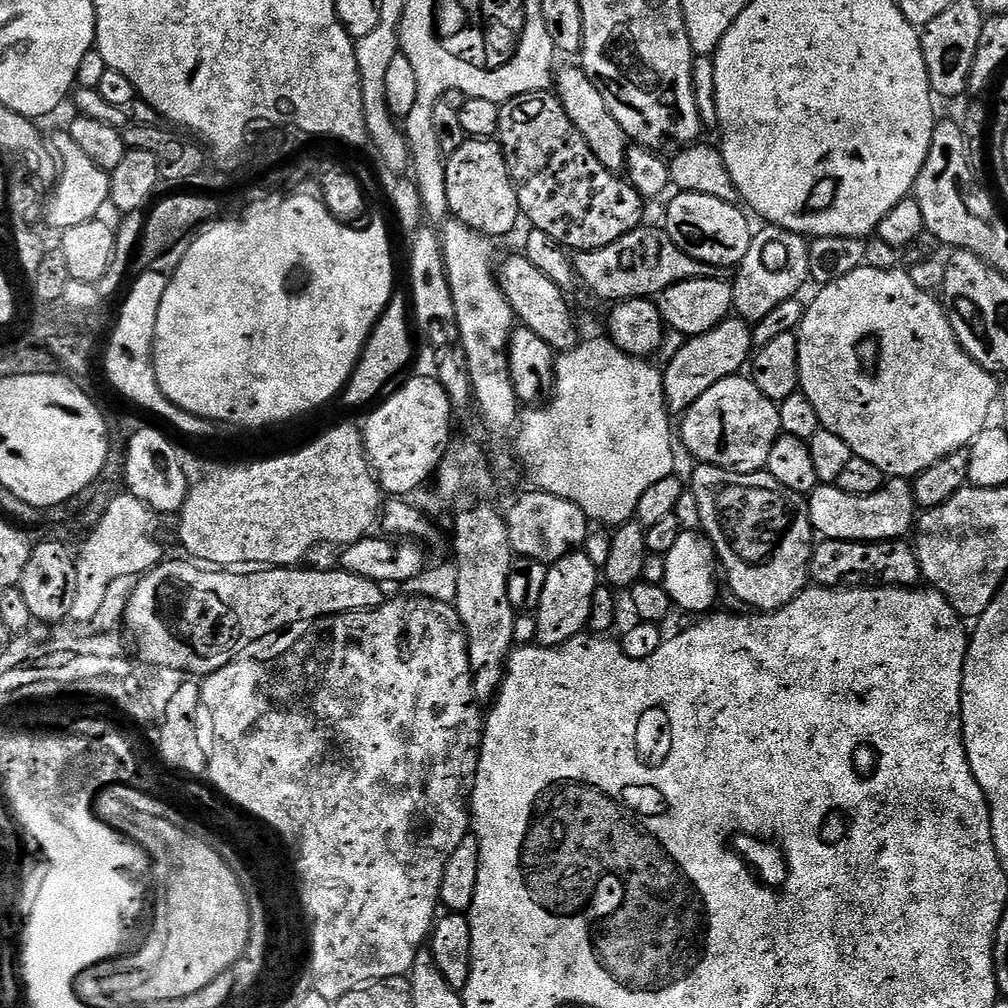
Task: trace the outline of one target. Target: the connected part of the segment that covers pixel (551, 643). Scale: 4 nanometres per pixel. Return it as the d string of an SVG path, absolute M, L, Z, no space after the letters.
M584 550L569 552L550 564L546 586L542 589L540 604L534 609L536 640L541 648L553 648L570 642L588 628L594 590L602 584L602 572L597 561L591 560Z

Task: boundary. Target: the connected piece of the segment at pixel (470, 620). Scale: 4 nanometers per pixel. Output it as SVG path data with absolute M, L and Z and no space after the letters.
M488 504L462 509L456 516L456 537L452 544L456 547L454 563L458 570L458 594L454 607L464 633L468 635L468 657L476 699L491 701L504 680L504 670L514 648L512 639L516 636L518 616L517 608L510 602L508 589L514 553L505 517Z

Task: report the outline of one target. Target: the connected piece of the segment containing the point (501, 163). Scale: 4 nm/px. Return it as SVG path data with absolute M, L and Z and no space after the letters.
M468 138L465 139L462 146L458 146L458 150L450 153L446 160L446 202L449 213L455 219L461 220L466 226L493 238L510 235L515 230L516 223L521 223L522 213L516 187L504 157L504 149L495 139L474 140Z

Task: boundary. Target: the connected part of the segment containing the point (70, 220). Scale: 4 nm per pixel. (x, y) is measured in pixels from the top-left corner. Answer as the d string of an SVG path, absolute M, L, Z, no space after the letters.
M64 130L51 137L50 147L58 161L58 179L52 199L48 202L46 221L55 230L78 226L81 222L90 222L101 215L100 212L109 203L112 194L112 177L105 169L96 165L74 142L71 131Z

